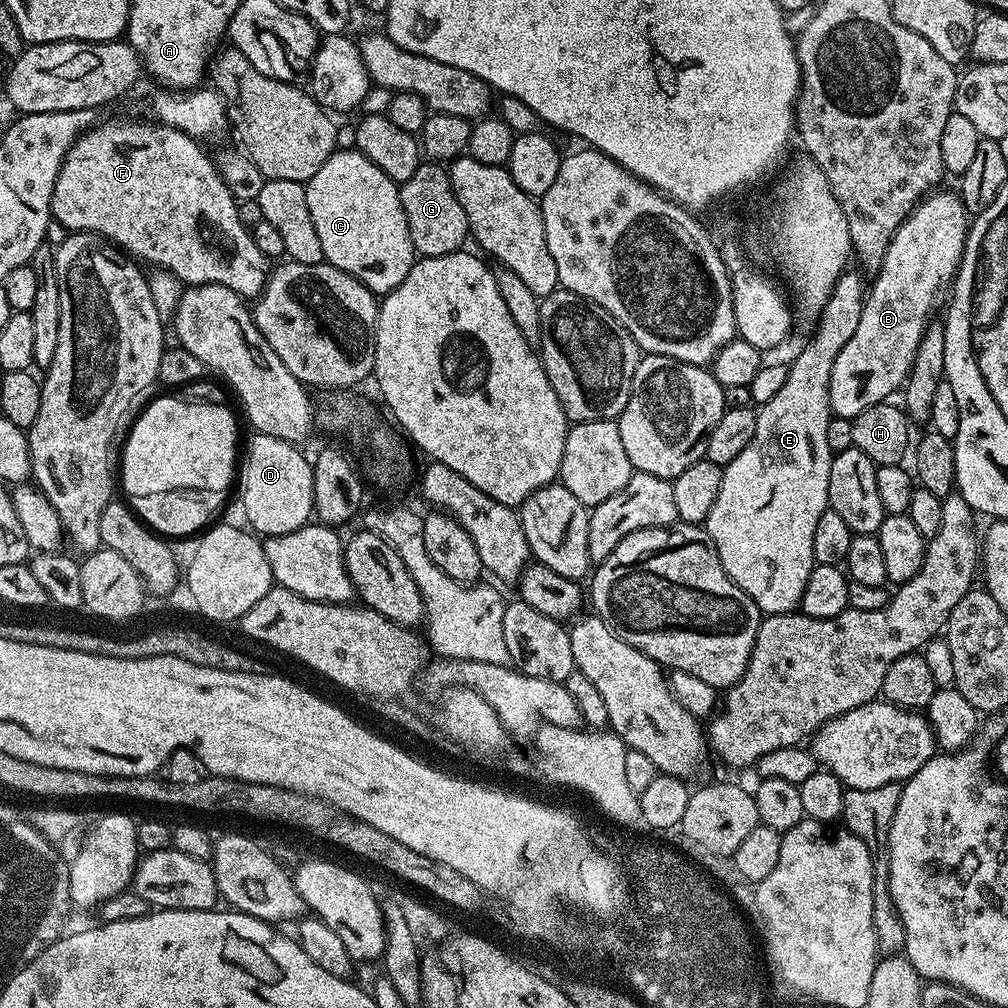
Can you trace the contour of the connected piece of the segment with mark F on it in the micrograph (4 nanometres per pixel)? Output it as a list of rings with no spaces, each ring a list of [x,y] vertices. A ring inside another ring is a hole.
[[[112,120],[109,124],[103,122],[97,123],[88,129],[83,136],[77,140],[75,146],[66,154],[66,158],[60,167],[60,173],[54,186],[52,195],[52,220],[61,224],[69,233],[73,232],[95,232],[97,236],[111,242],[115,247],[123,250],[129,257],[143,262],[145,265],[153,264],[151,267],[156,270],[163,270],[174,274],[186,286],[195,286],[198,284],[217,284],[226,286],[234,290],[240,296],[245,298],[255,298],[259,296],[260,291],[264,289],[265,282],[268,281],[270,271],[270,261],[268,257],[254,246],[249,225],[244,224],[239,216],[239,203],[232,189],[220,175],[220,169],[215,159],[208,157],[203,152],[201,141],[194,139],[193,136],[187,136],[182,130],[174,130],[170,126],[159,122],[152,124],[143,124],[140,120]]]

